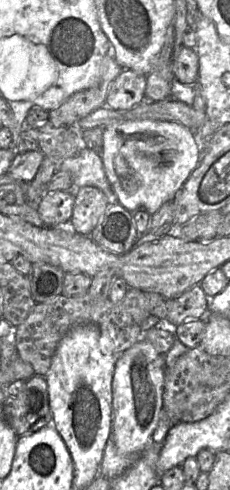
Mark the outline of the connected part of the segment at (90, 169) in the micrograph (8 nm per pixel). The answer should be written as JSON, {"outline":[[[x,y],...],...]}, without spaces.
{"outline":[[[86,148],[77,155],[61,163],[61,170],[67,171],[73,180],[73,190],[93,186],[100,189],[109,204],[118,204],[118,197],[111,187],[102,162],[100,152]]]}

